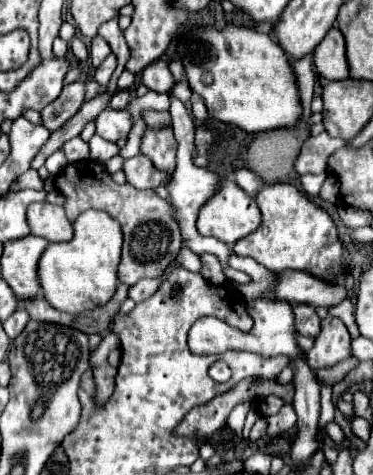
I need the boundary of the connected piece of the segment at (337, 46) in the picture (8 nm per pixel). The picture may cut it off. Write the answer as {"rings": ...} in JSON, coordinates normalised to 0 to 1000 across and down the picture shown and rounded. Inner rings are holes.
{"rings":[[[885,61],[885,69],[847,99],[842,141],[879,171],[917,171],[938,162],[928,128],[928,91],[906,61]]]}

